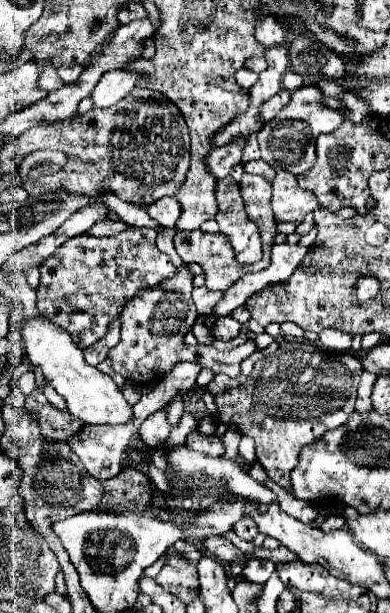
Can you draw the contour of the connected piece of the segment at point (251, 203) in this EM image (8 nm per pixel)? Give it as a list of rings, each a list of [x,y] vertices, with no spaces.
[[[245,173],[243,179],[239,181],[241,195],[245,201],[245,211],[251,221],[255,221],[261,229],[261,241],[263,248],[263,259],[255,265],[251,265],[253,273],[263,271],[271,263],[271,249],[274,245],[274,237],[277,222],[275,215],[271,213],[271,183],[259,175],[249,175]]]

